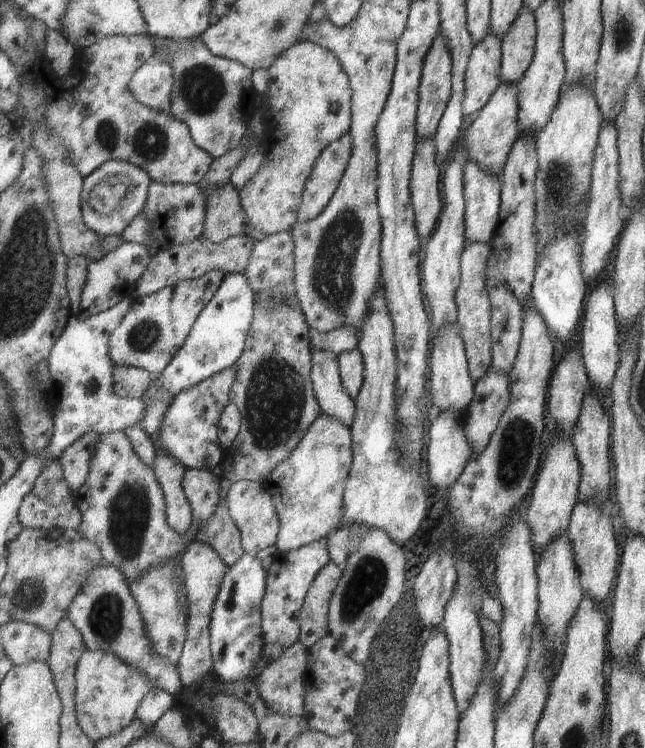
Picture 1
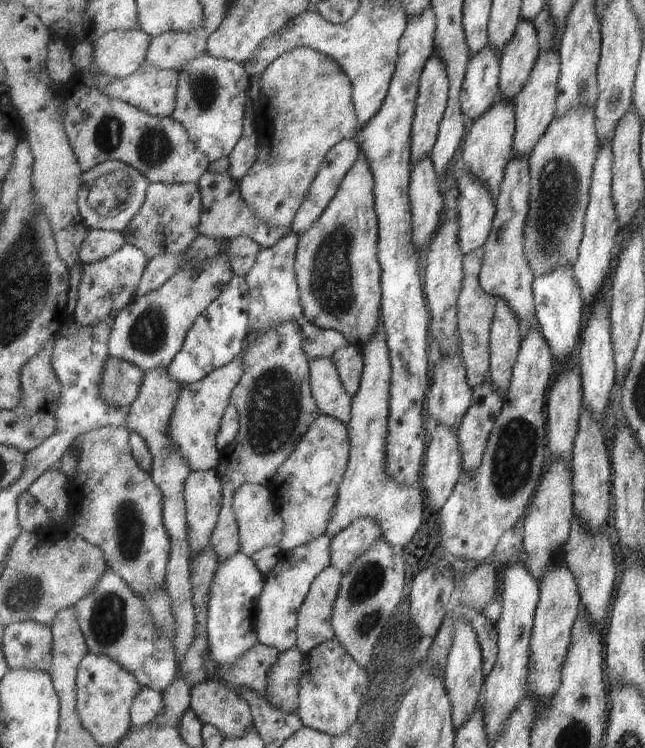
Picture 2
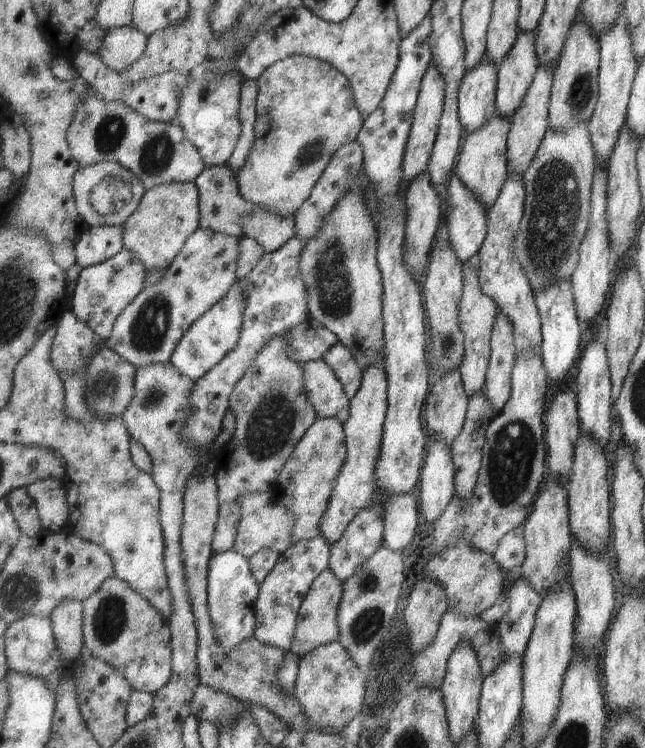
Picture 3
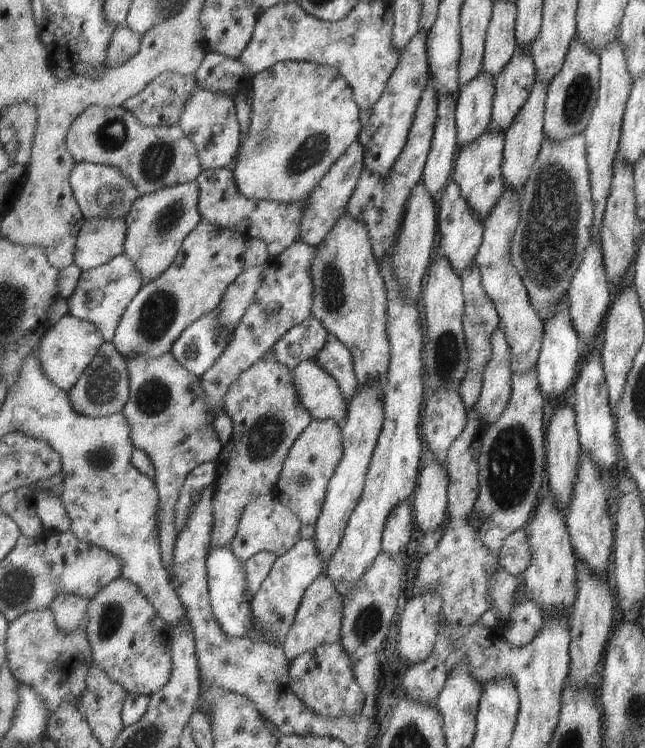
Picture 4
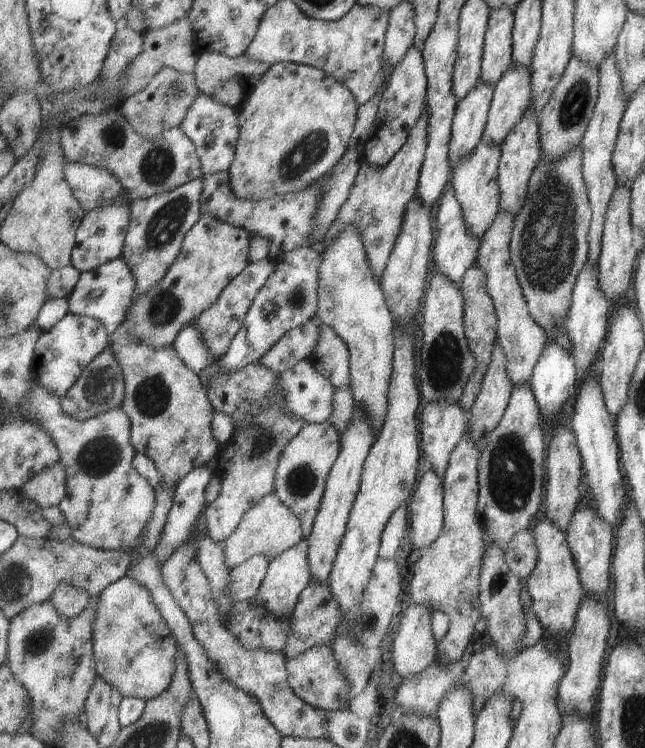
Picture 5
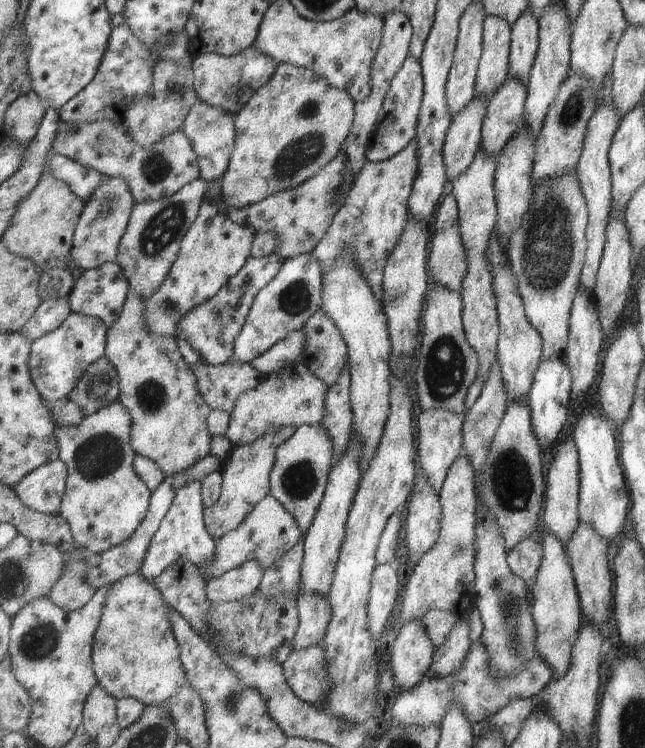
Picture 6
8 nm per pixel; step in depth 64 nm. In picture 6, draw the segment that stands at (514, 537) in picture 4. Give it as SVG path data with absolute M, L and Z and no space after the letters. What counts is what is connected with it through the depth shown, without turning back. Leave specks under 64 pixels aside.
M529 536L525 540L521 540L513 550L509 550L511 572L525 580L527 589L530 591L532 591L533 584L535 584L535 578L537 578L537 572L541 568L542 561L542 544L535 542Z

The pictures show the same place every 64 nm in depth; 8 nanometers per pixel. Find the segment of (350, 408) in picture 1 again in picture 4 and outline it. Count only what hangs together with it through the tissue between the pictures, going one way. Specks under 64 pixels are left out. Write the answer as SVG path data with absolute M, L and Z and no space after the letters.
M311 360L299 363L294 370L293 382L303 408L314 419L334 419L343 424L348 418L347 398L325 366Z

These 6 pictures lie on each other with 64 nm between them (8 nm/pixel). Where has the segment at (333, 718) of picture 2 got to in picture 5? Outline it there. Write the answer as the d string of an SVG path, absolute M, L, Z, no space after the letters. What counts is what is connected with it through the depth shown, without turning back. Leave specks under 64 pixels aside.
M321 645L287 659L287 671L289 687L294 695L300 697L313 708L325 710L325 712L337 712L337 710L349 710L349 692L351 684L347 682L332 645Z

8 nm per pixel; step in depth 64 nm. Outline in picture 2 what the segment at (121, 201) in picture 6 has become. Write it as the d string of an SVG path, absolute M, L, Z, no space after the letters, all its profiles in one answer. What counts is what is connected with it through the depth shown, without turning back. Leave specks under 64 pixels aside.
M91 229L85 244L76 252L76 259L80 259L83 265L93 264L119 252L126 243L122 232Z

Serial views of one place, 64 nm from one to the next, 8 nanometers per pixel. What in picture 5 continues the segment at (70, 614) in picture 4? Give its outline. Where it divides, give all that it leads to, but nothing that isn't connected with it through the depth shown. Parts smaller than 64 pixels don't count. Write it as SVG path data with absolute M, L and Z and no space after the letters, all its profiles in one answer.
M61 584L55 590L50 602L65 620L75 621L79 618L79 614L87 610L92 600L87 590L79 590L71 584Z

